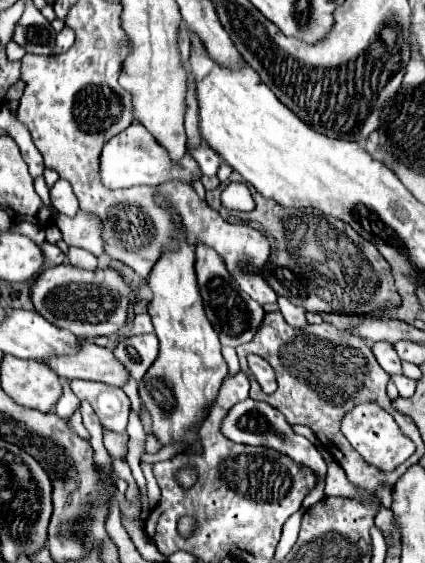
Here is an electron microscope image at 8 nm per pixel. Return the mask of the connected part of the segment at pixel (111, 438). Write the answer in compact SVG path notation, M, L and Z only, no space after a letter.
M103 430L103 443L109 455L113 459L125 459L128 453L129 437L125 434L113 434L109 430Z

